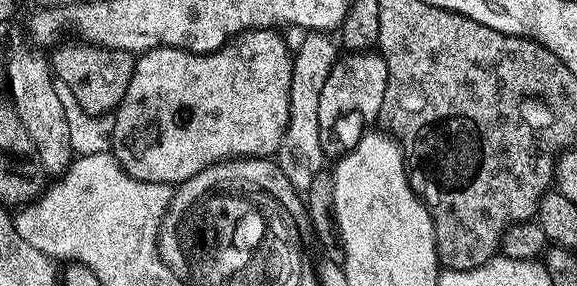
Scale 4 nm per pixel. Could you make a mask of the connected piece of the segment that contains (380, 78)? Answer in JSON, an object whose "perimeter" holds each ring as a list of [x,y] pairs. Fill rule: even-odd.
{"perimeter":[[[348,51],[337,56],[322,96],[318,98],[318,127],[324,144],[324,152],[336,159],[349,153],[351,149],[369,132],[375,117],[381,116],[380,108],[388,86],[388,68],[383,56],[376,51]]]}

